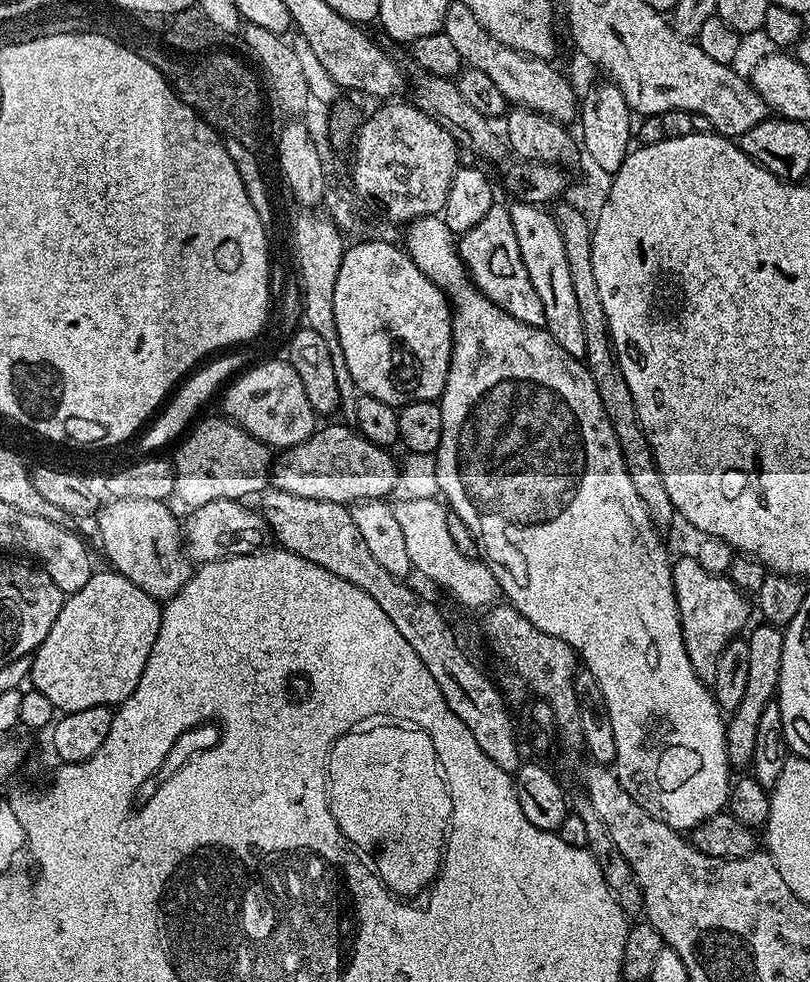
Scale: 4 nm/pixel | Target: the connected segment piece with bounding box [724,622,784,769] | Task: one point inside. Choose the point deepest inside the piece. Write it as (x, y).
(766, 641)

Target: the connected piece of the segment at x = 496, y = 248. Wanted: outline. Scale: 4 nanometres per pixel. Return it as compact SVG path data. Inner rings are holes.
M493 202L486 218L459 237L458 251L464 267L489 300L506 310L506 314L518 318L518 322L526 322L526 326L544 327L546 310L542 310L542 298L538 298L538 290L534 290L526 266L522 266L522 254L518 250L518 238L514 234L514 222L510 222L507 203Z

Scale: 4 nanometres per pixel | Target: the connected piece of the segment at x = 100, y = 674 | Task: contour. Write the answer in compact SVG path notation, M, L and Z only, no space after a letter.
M100 570L93 571L90 582L86 582L86 586L82 586L82 590L71 593L71 595L65 599L62 610L58 610L58 618L54 618L54 626L50 626L50 634L46 634L44 641L36 647L36 651L31 655L31 687L37 688L42 694L46 694L46 698L50 698L50 702L61 713L86 710L92 706L112 708L113 706L123 704L126 698L130 698L130 694L134 694L134 690L138 686L138 678L142 678L142 670L146 670L146 662L150 658L150 650L154 650L154 638L158 638L160 614L162 611L158 601L150 594L146 594L146 590L134 586L134 582L130 582L130 578L126 578L120 572L115 570L107 571L108 572L100 572Z

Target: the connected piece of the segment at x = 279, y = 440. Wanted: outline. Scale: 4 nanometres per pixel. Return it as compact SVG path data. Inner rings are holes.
M283 364L266 365L252 375L244 377L240 384L232 388L222 399L223 415L246 430L254 438L258 438L272 450L293 448L306 438L310 438L318 427L318 413L308 410L303 389L292 369Z

